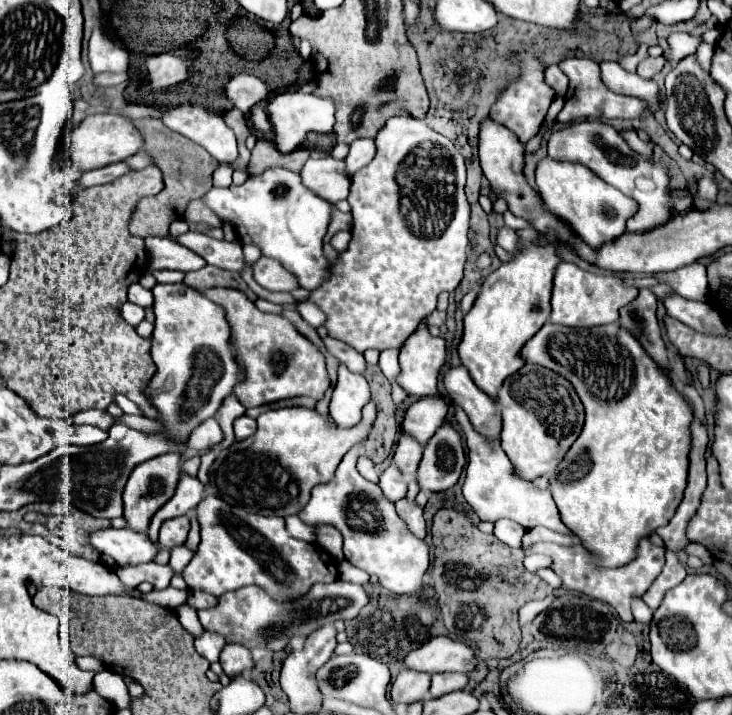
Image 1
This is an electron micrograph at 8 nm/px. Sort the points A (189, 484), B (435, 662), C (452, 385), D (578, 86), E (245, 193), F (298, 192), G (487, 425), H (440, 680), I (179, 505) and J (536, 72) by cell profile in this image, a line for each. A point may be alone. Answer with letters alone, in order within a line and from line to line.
A I
B
C G
D
E F
H
J

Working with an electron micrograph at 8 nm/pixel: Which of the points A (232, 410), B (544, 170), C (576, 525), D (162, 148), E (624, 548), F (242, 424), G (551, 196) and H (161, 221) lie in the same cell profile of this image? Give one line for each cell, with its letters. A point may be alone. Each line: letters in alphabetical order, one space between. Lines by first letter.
A
B G
C E
D H
F

